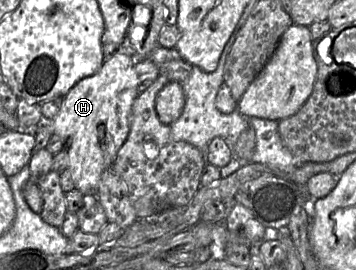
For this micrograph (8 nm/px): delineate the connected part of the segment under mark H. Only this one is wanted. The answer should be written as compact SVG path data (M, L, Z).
M125 54L107 56L95 74L78 81L63 97L54 118L42 117L39 123L39 126L51 126L53 133L61 137L63 150L68 153L68 170L75 188L83 195L97 196L102 174L112 167L128 137L132 106L139 94L135 62L136 59Z

